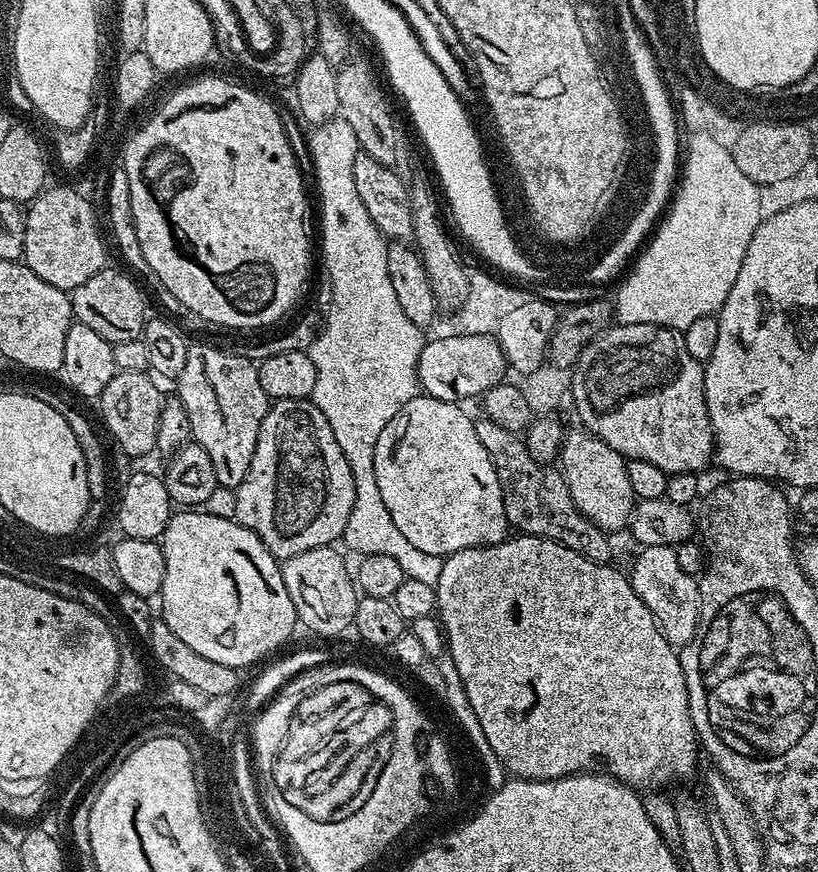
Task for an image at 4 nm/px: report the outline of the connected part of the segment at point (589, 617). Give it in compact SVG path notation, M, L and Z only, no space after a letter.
M523 534L505 538L501 544L458 550L452 556L444 557L442 575L438 578L435 590L436 612L444 629L446 652L458 670L458 678L462 678L470 710L474 710L474 718L478 718L478 726L482 726L482 734L486 734L490 750L498 754L505 769L513 777L522 780L557 780L578 772L603 770L630 788L660 790L665 787L663 784L671 780L688 780L696 772L698 737L692 724L680 653L663 636L654 614L635 593L631 579L612 567L611 563L595 564L593 560L553 540Z

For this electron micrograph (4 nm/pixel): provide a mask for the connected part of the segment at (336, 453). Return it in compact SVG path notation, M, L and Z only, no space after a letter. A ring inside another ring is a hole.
M311 399L277 400L269 407L258 430L254 462L250 462L250 471L235 491L235 520L254 530L254 534L262 538L266 550L270 550L270 554L281 562L294 554L302 554L302 550L335 545L344 535L350 510L354 510L354 474L350 474L350 466L346 466L346 454L342 454L342 449L338 447L334 430L330 430L330 422L326 422L326 414L322 414Z

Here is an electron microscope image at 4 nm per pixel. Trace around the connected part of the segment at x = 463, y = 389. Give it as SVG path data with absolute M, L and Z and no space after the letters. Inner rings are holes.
M450 334L450 336L440 336L437 340L429 339L418 358L418 370L416 371L423 395L433 396L442 402L451 404L457 403L457 401L464 402L467 396L483 397L488 389L505 379L504 372L506 373L504 351L500 349L499 342L492 334L472 336Z

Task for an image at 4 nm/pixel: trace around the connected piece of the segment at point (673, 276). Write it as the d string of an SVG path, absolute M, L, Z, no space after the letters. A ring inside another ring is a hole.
M700 136L700 140L696 140L696 144L692 144L690 155L692 160L686 156L682 160L682 172L688 175L688 180L679 177L674 199L671 201L666 215L659 221L658 227L651 233L647 243L643 245L642 254L644 252L644 256L640 254L635 257L634 263L631 265L631 268L633 267L632 273L621 282L620 289L616 292L614 316L619 323L657 324L663 328L683 330L686 326L690 326L690 322L695 322L697 318L719 313L720 307L726 302L726 298L734 286L734 278L738 278L738 270L742 270L742 258L746 258L746 246L750 246L750 238L754 238L754 230L762 223L762 219L757 215L756 197L750 192L753 183L749 183L744 179L744 176L740 175L740 172L736 171L736 166L732 164L732 160L729 160L729 156L724 156L724 152L720 152L720 148L716 148L716 144L712 144L712 140L708 140L708 136Z

